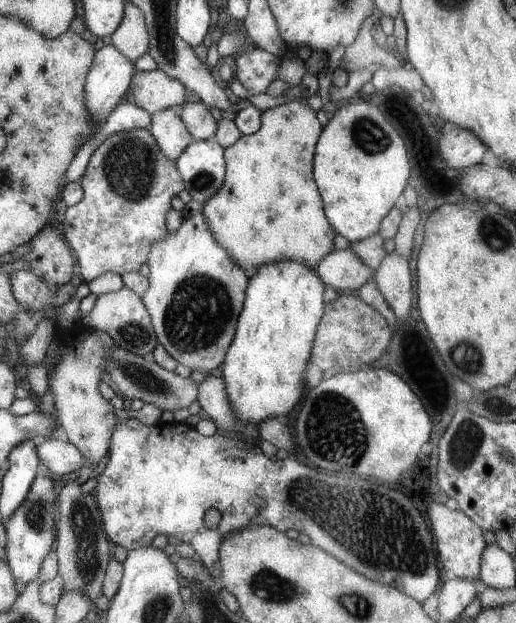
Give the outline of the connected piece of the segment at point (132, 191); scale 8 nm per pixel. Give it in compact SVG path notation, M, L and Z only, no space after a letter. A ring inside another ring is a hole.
M131 129L109 135L91 155L85 172L79 177L79 180L84 190L84 197L81 198L81 202L67 207L65 210L65 220L63 220L63 230L65 230L65 233L63 236L69 243L69 246L73 248L73 255L75 255L75 258L80 263L80 274L83 280L85 282L92 281L96 276L107 271L116 272L123 276L125 273L139 270L140 266L143 266L143 263L147 263L148 254L153 243L165 239L168 235L168 230L165 227L165 216L167 216L167 212L171 209L171 200L173 200L173 197L176 197L185 188L183 177L176 167L175 161L170 159L160 149L149 129Z

